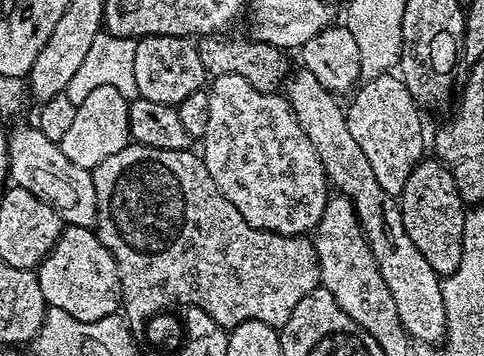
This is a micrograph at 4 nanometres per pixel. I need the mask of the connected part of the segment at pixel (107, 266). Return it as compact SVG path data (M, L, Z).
M77 225L61 228L56 245L38 266L38 276L45 302L51 308L74 315L74 319L79 321L111 317L121 308L118 263L92 229L83 229Z

